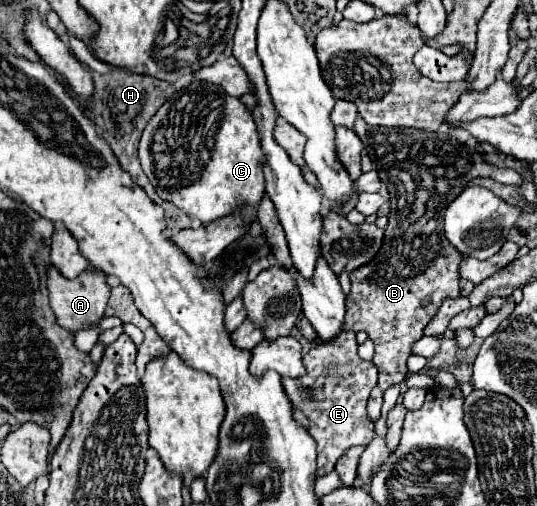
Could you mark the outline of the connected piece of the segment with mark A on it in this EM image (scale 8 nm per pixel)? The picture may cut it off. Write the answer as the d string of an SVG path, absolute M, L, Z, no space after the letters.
M48 267L48 297L52 311L56 315L56 321L70 331L80 331L84 327L96 327L104 315L108 297L110 297L110 285L106 283L106 275L102 271L84 271L76 279L66 279L60 275L56 267Z

